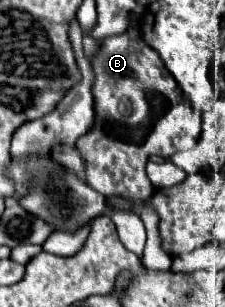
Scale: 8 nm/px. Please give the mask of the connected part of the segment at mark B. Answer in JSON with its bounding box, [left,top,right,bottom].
[77,28,201,198]

